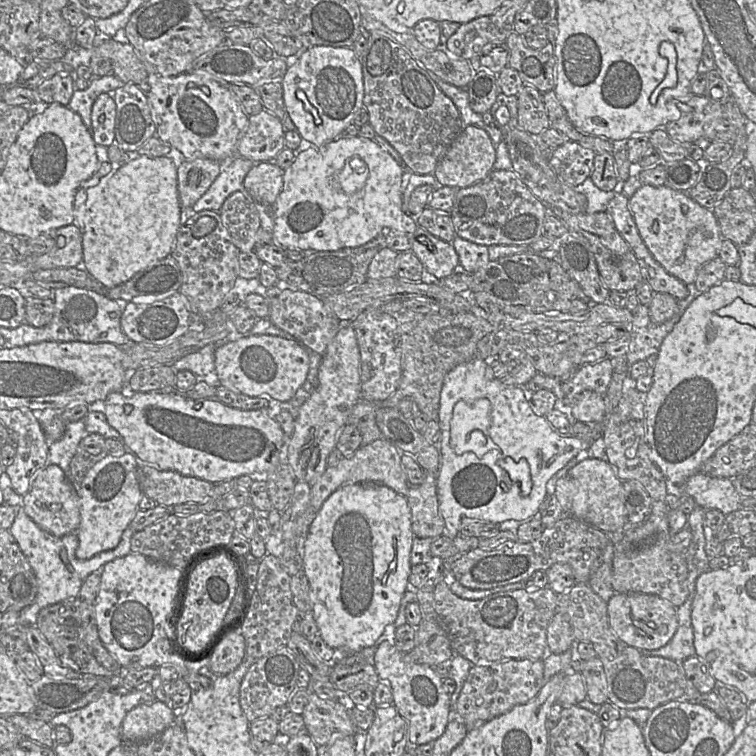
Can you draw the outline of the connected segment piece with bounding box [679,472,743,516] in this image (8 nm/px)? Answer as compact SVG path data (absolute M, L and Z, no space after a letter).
M699 472L689 477L679 489L682 494L691 496L697 506L706 510L717 509L725 516L742 507L743 497L730 479L715 478Z

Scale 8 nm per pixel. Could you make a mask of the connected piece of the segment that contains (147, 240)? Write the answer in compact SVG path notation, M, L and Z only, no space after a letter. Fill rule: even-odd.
M140 155L101 178L93 175L77 189L73 212L73 224L79 228L82 236L81 267L107 289L121 285L149 265L169 256L173 250L182 223L177 167L167 156L150 158Z

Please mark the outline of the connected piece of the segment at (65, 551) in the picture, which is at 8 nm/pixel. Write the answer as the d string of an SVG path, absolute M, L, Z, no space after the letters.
M17 507L15 520L9 531L29 562L37 580L37 595L34 602L19 612L18 625L23 626L35 626L41 609L66 599L79 597L82 583L88 575L102 569L109 561L126 556L131 552L131 539L135 534L131 527L127 527L119 544L114 549L102 551L87 560L80 560L75 555L78 547L76 532L69 533L61 538L55 537L42 530L29 518L23 507Z

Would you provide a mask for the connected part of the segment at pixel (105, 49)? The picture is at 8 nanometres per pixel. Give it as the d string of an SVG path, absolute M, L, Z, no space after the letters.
M124 29L118 30L115 36L104 39L99 46L92 49L99 56L108 58L112 67L112 74L124 84L139 85L147 81L149 73L137 51L126 42Z

